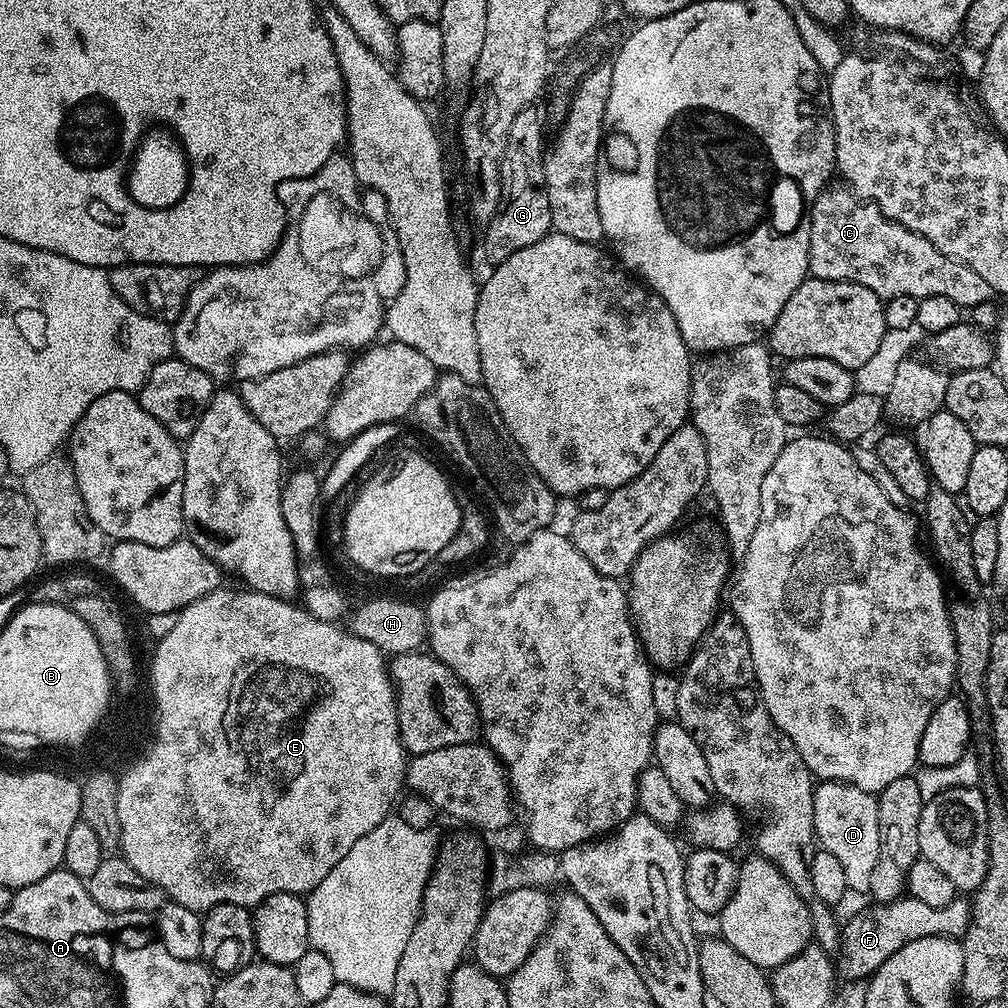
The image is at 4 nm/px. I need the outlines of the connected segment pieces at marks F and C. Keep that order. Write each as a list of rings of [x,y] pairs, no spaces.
[[[907,894],[898,900],[885,904],[869,903],[869,908],[861,910],[857,916],[852,916],[842,928],[840,951],[838,953],[838,972],[845,976],[848,982],[864,982],[876,973],[878,966],[890,958],[890,954],[898,954],[902,946],[910,942],[918,942],[918,938],[931,936],[963,937],[970,926],[972,906],[967,899],[957,898],[950,906],[926,906],[926,902],[918,902]]]
[[[847,186],[823,188],[811,206],[809,261],[844,260],[843,279],[874,290],[881,300],[913,296],[915,300],[931,296],[950,298],[962,310],[993,299],[991,286],[970,266],[946,258],[933,244],[886,218],[869,200],[862,200]]]

